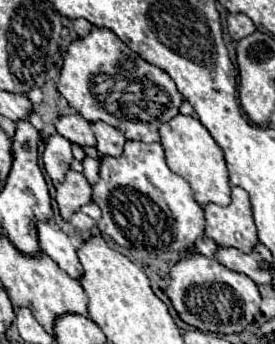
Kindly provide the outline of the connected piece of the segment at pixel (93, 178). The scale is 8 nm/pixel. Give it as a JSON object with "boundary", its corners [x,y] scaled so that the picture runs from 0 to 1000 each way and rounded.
{"boundary":[[[305,459],[305,471],[298,471],[298,483],[305,483],[305,512],[313,512],[313,523],[327,529],[327,535],[349,535],[356,529],[356,483],[364,483],[364,471],[356,465],[342,465],[342,459]]]}

